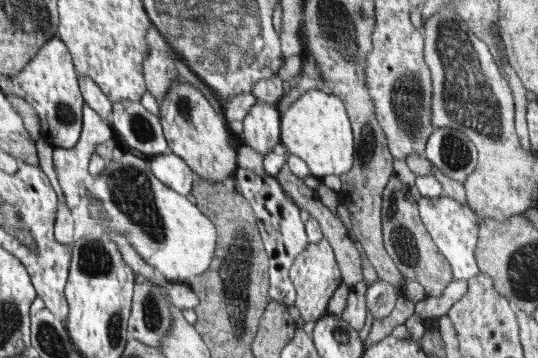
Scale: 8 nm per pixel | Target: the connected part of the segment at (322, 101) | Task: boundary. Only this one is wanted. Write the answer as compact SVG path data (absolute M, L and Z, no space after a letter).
M320 88L308 90L292 103L281 118L281 140L289 154L302 158L309 167L310 174L317 178L323 178L328 174L342 177L351 169L356 154L355 132L351 132L352 122L347 118L347 112L343 108L343 100L337 95L326 94Z

